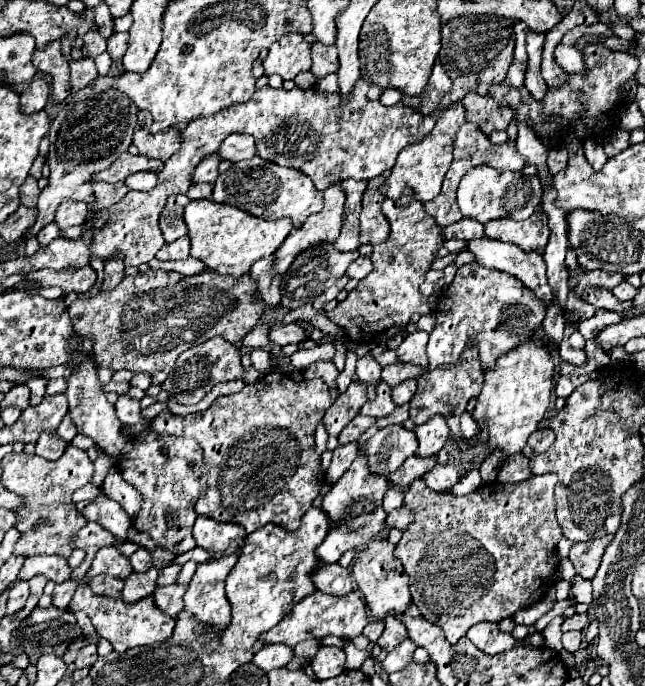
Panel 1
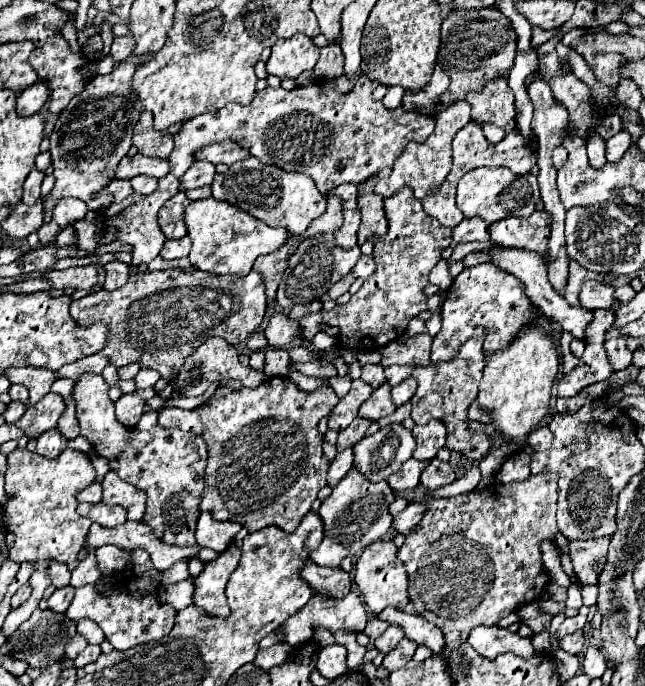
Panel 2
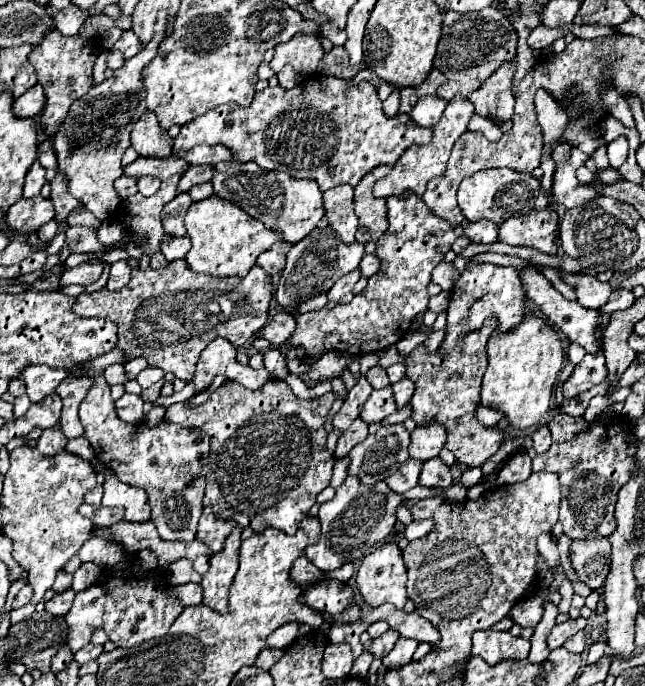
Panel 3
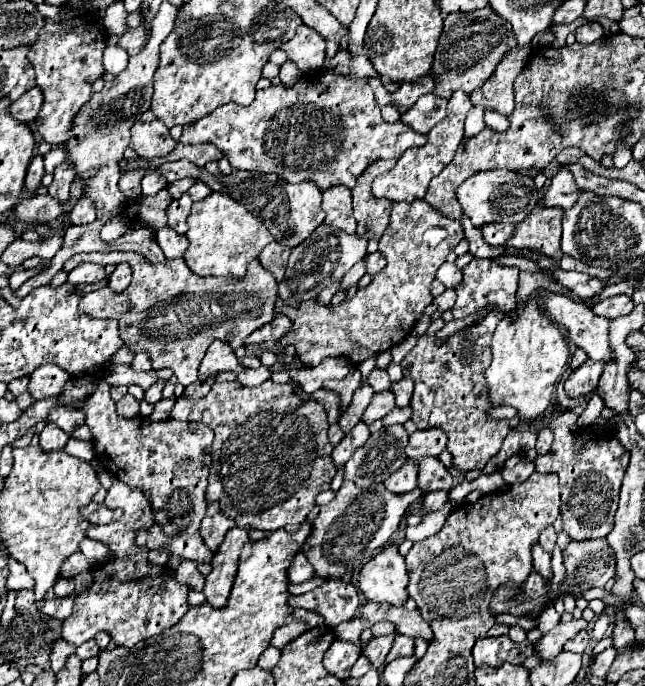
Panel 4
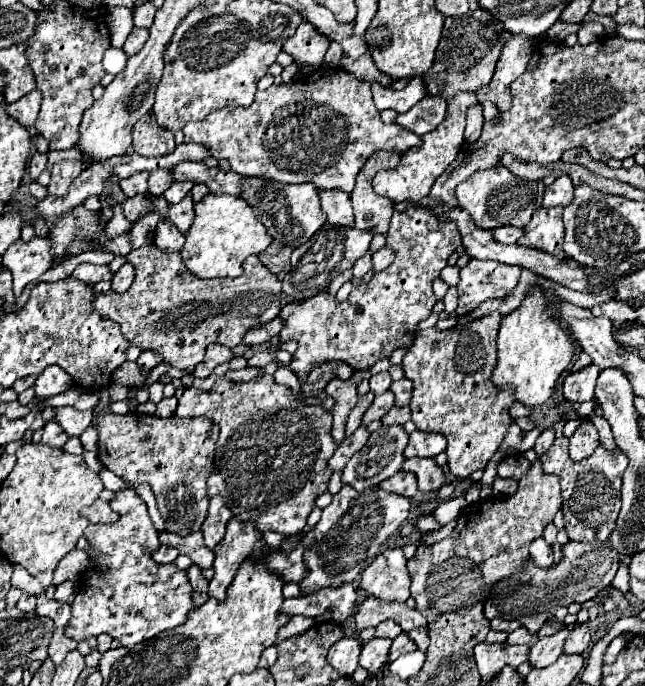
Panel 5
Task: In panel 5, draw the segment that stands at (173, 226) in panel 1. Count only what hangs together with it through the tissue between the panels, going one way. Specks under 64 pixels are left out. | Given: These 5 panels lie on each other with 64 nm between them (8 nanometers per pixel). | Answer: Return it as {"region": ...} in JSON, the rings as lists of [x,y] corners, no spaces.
{"region":[[[188,194],[182,202],[172,204],[172,206],[168,208],[166,218],[168,218],[172,224],[176,224],[182,234],[186,234],[188,228],[190,228],[190,224],[192,224],[192,220],[194,220],[194,202],[192,202],[192,196]]]}

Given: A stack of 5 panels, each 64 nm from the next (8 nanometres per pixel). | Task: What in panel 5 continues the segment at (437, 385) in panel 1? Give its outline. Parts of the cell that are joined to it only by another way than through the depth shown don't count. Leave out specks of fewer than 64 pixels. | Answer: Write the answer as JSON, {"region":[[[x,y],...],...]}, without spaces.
{"region":[[[492,312],[450,330],[422,330],[402,362],[406,378],[414,384],[412,422],[418,430],[438,432],[448,438],[448,468],[456,478],[482,470],[512,424],[508,410],[514,404],[514,392],[510,388],[498,392],[490,380],[494,364],[498,364],[496,336],[500,320],[500,312]]]}

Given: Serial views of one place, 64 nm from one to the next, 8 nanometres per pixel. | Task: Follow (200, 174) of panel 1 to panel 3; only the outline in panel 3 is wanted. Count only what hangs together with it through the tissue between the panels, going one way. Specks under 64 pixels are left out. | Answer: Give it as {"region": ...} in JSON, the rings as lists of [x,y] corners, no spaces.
{"region":[[[190,166],[190,170],[178,182],[178,192],[188,192],[196,184],[210,182],[210,178],[212,178],[210,166]]]}

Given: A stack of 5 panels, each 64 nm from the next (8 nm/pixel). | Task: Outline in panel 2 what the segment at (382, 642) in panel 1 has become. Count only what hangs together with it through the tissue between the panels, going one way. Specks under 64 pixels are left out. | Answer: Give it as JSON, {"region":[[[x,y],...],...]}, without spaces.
{"region":[[[388,626],[388,630],[380,636],[380,638],[376,638],[374,640],[374,648],[378,650],[378,652],[382,652],[382,654],[388,654],[390,650],[394,650],[396,648],[396,644],[400,642],[404,638],[404,634],[402,634],[402,628],[396,628],[396,626]]]}

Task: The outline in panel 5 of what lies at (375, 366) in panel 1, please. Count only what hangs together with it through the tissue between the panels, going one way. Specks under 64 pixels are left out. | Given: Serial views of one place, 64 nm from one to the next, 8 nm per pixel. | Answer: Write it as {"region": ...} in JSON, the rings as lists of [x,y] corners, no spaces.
{"region":[[[380,372],[380,374],[376,374],[376,376],[370,380],[370,390],[372,390],[374,394],[382,394],[382,392],[386,392],[386,390],[390,388],[390,384],[392,384],[390,374],[388,374],[388,372]]]}

